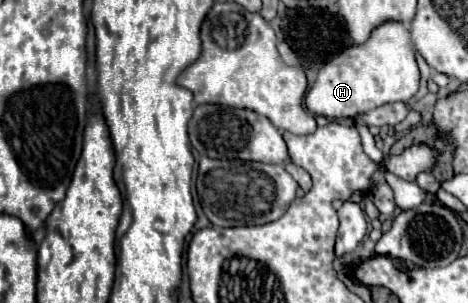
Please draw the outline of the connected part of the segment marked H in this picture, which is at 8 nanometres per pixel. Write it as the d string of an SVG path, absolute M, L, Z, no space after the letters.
M385 22L373 30L365 44L349 46L339 56L329 60L309 88L305 106L315 116L325 118L355 118L363 112L379 108L387 102L409 102L419 88L419 68L411 44L411 34L405 24Z

